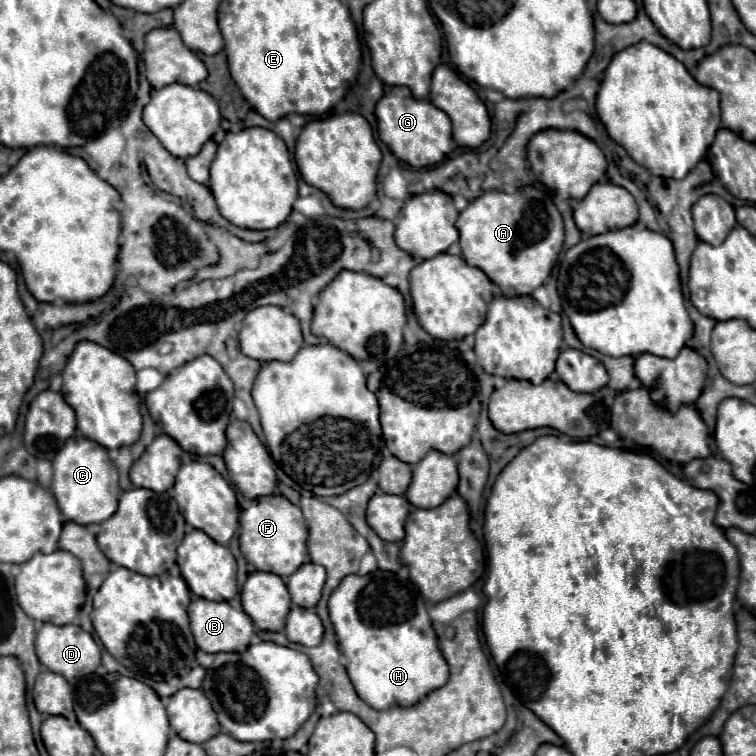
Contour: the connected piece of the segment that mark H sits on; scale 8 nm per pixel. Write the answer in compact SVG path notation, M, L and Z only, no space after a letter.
M374 571L372 575L348 575L332 591L328 599L328 613L340 651L344 653L344 663L348 677L358 693L358 697L374 709L386 709L394 703L410 705L424 699L430 691L442 687L448 679L446 661L438 649L438 639L432 629L424 599L420 591L410 581L400 581L396 573Z

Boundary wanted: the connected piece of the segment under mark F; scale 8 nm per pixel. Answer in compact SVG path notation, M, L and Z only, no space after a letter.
M282 495L256 499L248 509L240 513L240 551L258 571L270 571L280 577L292 575L308 557L306 539L308 527L300 507L292 505Z

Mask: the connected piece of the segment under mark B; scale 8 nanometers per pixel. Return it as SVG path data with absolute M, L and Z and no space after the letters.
M238 593L230 601L208 601L204 597L194 599L188 607L188 617L190 617L190 629L194 635L197 648L206 653L222 653L222 651L234 651L242 653L250 645L250 637L254 633L252 619L244 613L240 595Z

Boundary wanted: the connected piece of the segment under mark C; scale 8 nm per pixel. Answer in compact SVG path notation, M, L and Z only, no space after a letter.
M70 437L62 451L58 451L52 465L54 477L50 491L56 497L66 521L74 521L80 525L102 523L118 509L121 494L119 475L108 457L108 449L94 441L88 441L86 437Z

